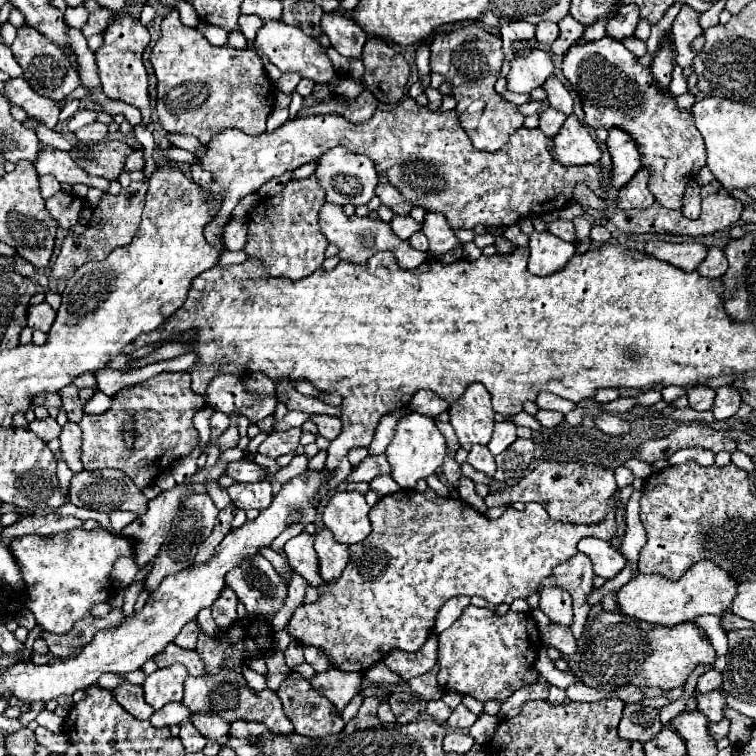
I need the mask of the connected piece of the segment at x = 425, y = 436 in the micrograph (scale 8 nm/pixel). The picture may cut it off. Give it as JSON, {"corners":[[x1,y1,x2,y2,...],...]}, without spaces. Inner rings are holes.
{"corners":[[406,414,398,426,392,442,386,448,386,460,390,464,390,478,398,482,400,488,414,488,418,480,428,478,436,472,436,468,442,466,442,460,446,456,446,442,440,430,436,428,434,420,424,414]]}

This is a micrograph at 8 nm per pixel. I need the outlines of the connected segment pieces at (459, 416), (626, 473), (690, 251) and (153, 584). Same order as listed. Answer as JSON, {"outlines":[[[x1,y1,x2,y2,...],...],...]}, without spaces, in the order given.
{"outlines":[[[470,384,462,398,458,398,450,410,450,424,458,436,458,444,470,450,474,444,488,444,494,428,494,410,490,394,482,384]],[[618,466,618,468,614,470,614,478,616,478,618,488,624,488,624,486,628,486,628,484,634,482,634,476,632,476,632,472,630,472,626,466]],[[648,242,646,244,646,254,664,260,668,264,674,264,676,268,684,272,694,272,708,254,708,248,696,242,682,242,682,244,672,244,672,242]],[[186,494,184,496,184,500,180,502,178,512,176,512,176,516,174,516,174,520,170,524,170,532,168,532,164,544,160,546,160,552,156,554,154,566,152,566,152,570,148,574,148,580,144,584,150,592,154,592,158,588,158,584,166,576,194,564,194,554,196,554,198,546,212,534,216,516,218,516,218,508,214,506,214,502,212,502,212,498,208,494]]]}

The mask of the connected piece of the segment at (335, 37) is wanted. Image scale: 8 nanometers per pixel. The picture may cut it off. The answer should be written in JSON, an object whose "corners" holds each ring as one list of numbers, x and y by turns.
{"corners":[[324,14,322,16,322,30,330,38,332,46,346,58,360,60,362,46,366,42,366,32,342,14]]}

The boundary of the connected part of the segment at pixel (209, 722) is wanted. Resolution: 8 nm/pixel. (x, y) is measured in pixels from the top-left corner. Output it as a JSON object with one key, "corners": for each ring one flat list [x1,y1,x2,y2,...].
{"corners":[[192,716,192,724,202,736,226,746,226,740,230,738,230,722,216,716]]}

